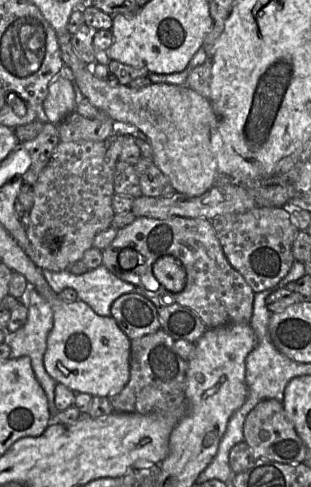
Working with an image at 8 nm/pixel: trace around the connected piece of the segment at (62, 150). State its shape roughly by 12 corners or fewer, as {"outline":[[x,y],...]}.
{"outline":[[122,134],[60,141],[26,234],[67,270],[112,226]]}

